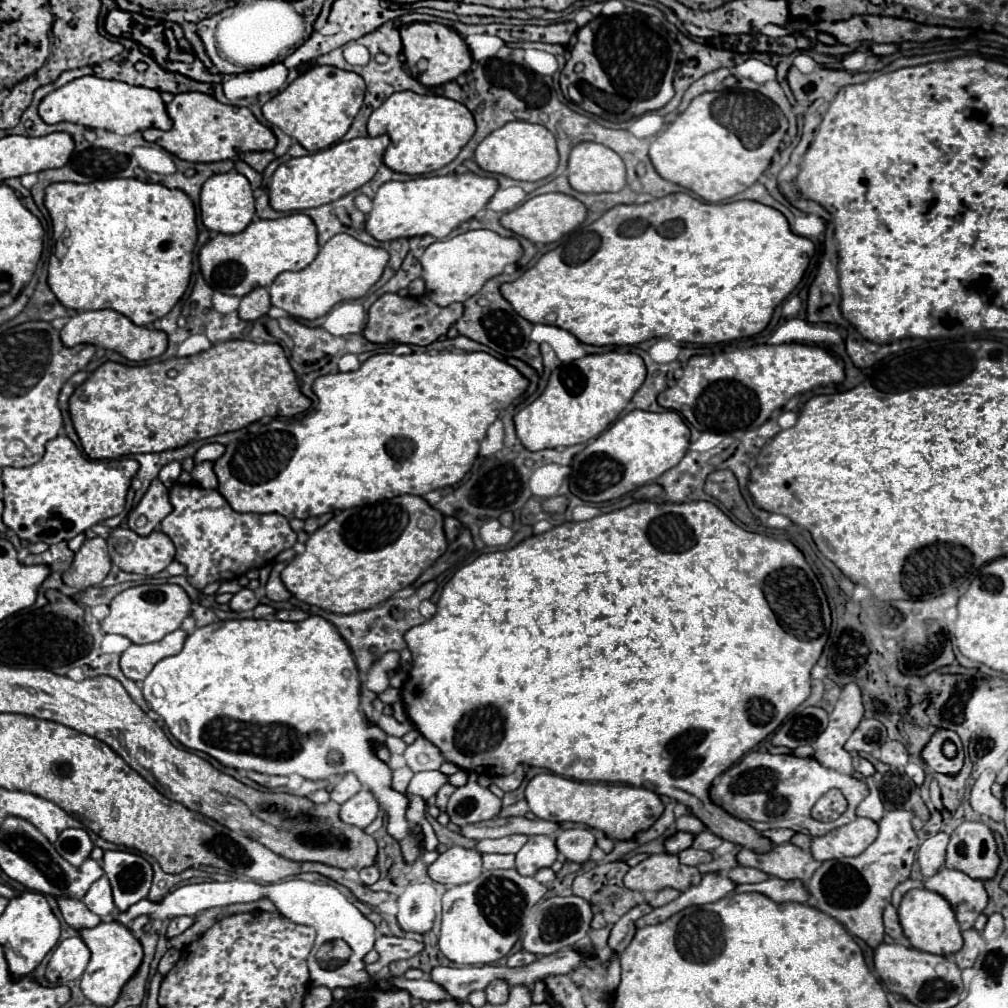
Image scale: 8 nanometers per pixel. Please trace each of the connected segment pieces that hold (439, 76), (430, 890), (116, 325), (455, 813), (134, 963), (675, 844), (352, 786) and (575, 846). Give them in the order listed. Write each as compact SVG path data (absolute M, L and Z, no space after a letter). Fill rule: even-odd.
M411 23L401 27L403 55L411 75L425 87L439 87L449 81L455 81L459 75L467 73L473 59L471 51L461 35L441 23Z
M427 883L409 885L407 891L397 899L397 921L403 931L425 933L431 929L435 919L435 887Z
M113 309L77 313L69 319L69 323L59 333L61 333L61 341L63 341L65 347L75 347L75 345L81 345L81 343L89 343L89 345L95 345L95 347L117 351L125 359L135 361L135 363L157 359L167 349L167 335L163 331L149 329L149 327L137 327L125 315L121 315Z
M469 773L469 783L465 787L457 787L447 803L449 821L459 827L493 819L499 815L499 811L501 799L495 797L489 789L477 785L477 775L473 773Z
M115 919L101 921L97 927L85 927L85 931L79 931L79 937L85 941L85 945L91 951L91 961L81 977L81 991L91 1003L109 1007L117 1001L119 991L127 983L127 979L135 975L143 959L141 943L131 935L131 931L125 925L117 923Z
M679 831L679 833L675 833L673 837L669 837L665 841L665 849L667 849L667 853L681 853L683 849L689 849L691 847L693 839L695 839L693 833L681 833Z
M353 773L343 775L343 777L339 779L339 783L333 787L331 799L337 801L337 803L345 803L345 801L351 799L355 793L359 793L361 787L363 787L363 785L359 783L359 779L357 779Z
M571 827L565 829L557 835L555 839L559 853L563 853L563 857L567 861L575 861L575 863L585 863L591 855L591 849L595 847L595 835L591 829L583 829L583 827Z

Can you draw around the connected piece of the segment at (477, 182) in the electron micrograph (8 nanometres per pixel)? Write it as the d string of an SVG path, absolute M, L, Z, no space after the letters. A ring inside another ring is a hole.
M473 173L445 175L445 177L415 176L408 181L389 181L379 187L373 209L367 215L365 231L377 241L393 241L401 237L433 235L447 237L461 223L473 219L497 191L497 181Z

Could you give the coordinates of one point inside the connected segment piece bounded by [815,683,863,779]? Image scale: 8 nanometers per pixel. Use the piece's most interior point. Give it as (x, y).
(829, 751)

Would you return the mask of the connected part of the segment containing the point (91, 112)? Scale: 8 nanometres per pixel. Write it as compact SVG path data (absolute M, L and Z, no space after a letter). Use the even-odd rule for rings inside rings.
M93 75L75 79L51 91L39 105L39 117L47 125L67 121L67 123L77 123L77 125L91 127L91 129L113 131L117 135L131 135L135 131L145 131L151 127L169 131L173 127L165 111L165 103L161 101L161 95L155 89L135 87L135 85L127 85L121 81L99 79Z

